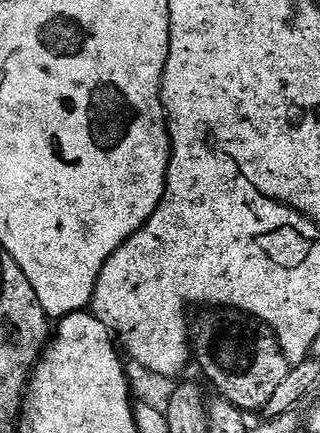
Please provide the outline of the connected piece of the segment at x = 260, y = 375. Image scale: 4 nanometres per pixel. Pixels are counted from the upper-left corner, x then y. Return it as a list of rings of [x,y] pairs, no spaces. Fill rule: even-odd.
[[[207,311],[199,321],[199,326],[193,329],[193,361],[199,364],[201,372],[207,376],[207,381],[224,397],[228,406],[244,411],[262,411],[265,403],[277,392],[277,387],[289,375],[292,362],[281,351],[279,339],[268,325],[238,311]]]

